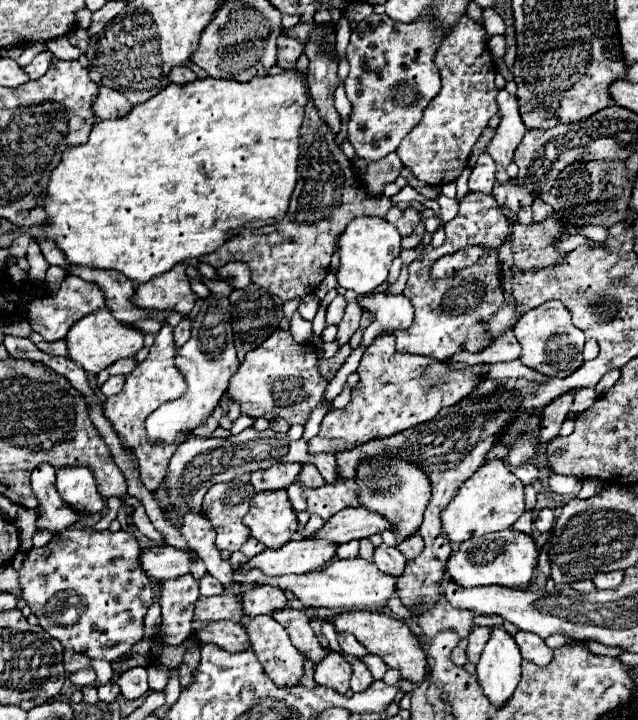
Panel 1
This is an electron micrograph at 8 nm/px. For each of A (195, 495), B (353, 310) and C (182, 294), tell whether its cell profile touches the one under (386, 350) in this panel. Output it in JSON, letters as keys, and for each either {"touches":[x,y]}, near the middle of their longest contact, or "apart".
{"A":{"touches":[318,452]},"B":"apart","C":"apart"}

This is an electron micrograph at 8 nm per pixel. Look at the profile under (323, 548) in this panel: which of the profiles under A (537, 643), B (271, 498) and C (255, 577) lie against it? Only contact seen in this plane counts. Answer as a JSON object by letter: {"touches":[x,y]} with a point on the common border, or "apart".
{"A":"apart","B":{"touches":[282,545]},"C":{"touches":[281,574]}}

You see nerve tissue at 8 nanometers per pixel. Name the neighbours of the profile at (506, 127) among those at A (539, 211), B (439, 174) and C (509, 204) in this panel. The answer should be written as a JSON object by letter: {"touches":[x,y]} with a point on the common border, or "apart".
{"A":"apart","B":{"touches":[496,100]},"C":{"touches":[502,183]}}

